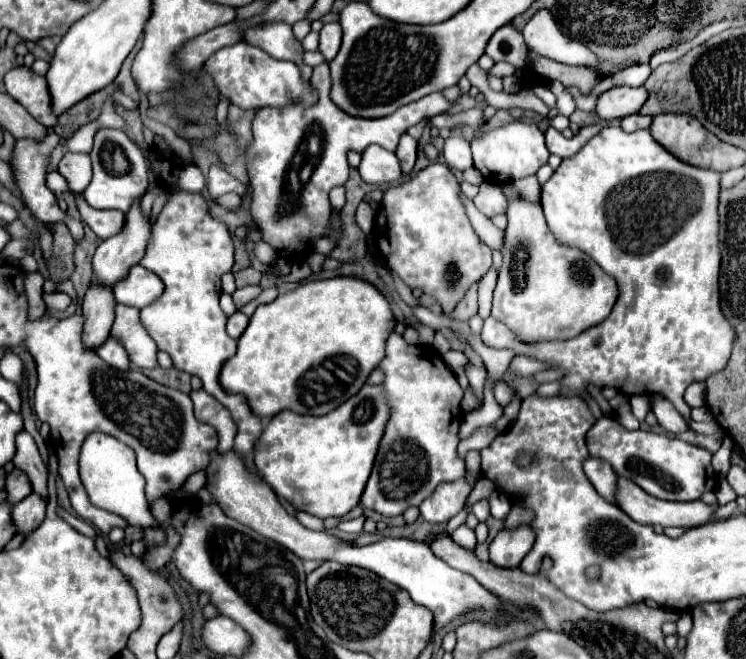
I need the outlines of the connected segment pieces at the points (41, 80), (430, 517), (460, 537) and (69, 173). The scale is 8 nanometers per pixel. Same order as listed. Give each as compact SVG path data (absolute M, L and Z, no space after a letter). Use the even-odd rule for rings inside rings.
M14 68L6 74L6 92L28 112L40 120L44 126L52 128L58 122L58 116L52 112L52 96L48 92L48 82L44 76L34 74L30 68Z
M478 474L476 478L472 476L462 476L456 482L448 482L440 484L434 491L434 494L424 500L424 504L420 504L420 514L426 522L430 524L440 524L440 522L448 522L450 518L454 518L466 504L466 498L470 496L472 490L466 490L466 486L476 484L476 480L482 474Z
M464 524L452 534L452 538L456 540L456 544L462 544L466 550L474 550L474 548L476 548L476 536L474 536L474 530L470 530L470 528L464 526Z
M68 152L58 164L58 172L66 176L72 192L80 194L90 182L90 154Z

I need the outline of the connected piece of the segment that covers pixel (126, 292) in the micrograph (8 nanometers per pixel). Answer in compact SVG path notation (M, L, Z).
M136 264L128 270L128 276L124 280L118 280L112 286L112 290L120 304L144 308L164 292L164 284L154 272Z

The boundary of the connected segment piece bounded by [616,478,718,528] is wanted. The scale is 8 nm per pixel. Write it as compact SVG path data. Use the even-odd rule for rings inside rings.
M618 478L618 504L620 508L636 522L640 524L648 524L648 526L680 526L680 528L694 528L694 526L702 526L706 524L712 514L716 512L718 504L704 504L702 500L694 500L694 502L668 502L668 500L660 500L660 498L652 498L650 494L646 494L644 490L638 488L638 484L632 484L630 480Z

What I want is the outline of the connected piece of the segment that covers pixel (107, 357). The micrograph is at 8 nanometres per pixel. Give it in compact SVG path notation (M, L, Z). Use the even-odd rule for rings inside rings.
M108 336L108 340L98 346L96 350L100 354L100 358L108 364L112 364L114 368L120 368L120 370L128 370L130 368L130 358L128 358L128 352L124 350L124 346L120 344L118 338L114 336Z

